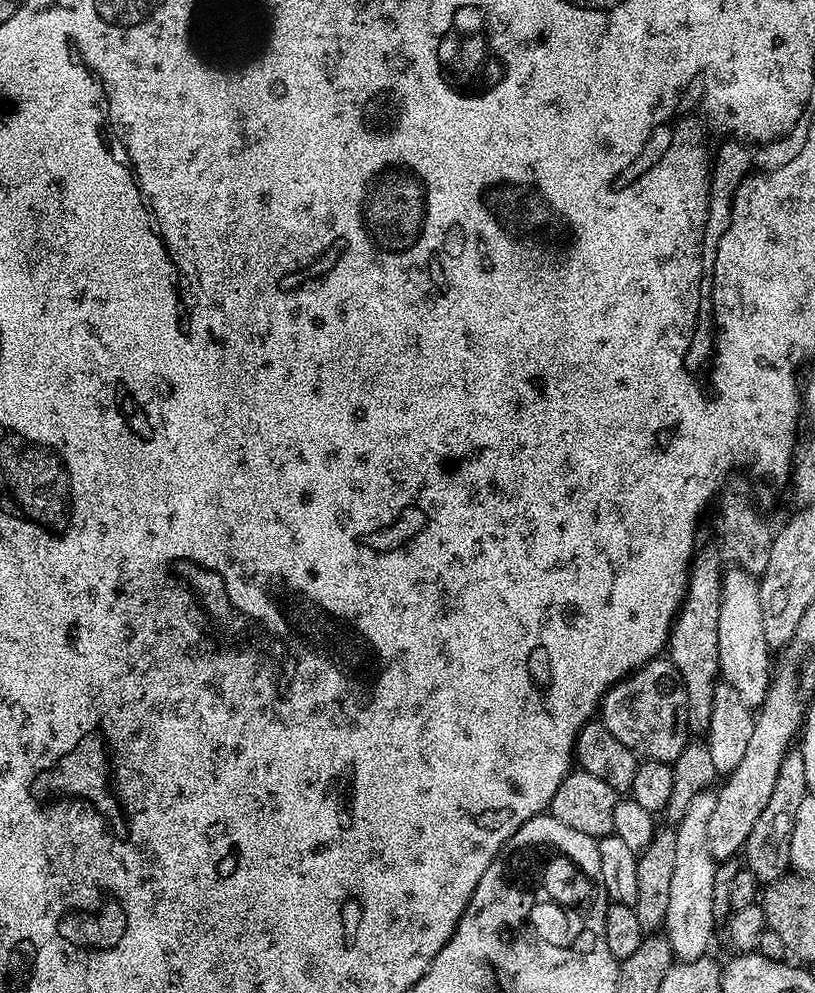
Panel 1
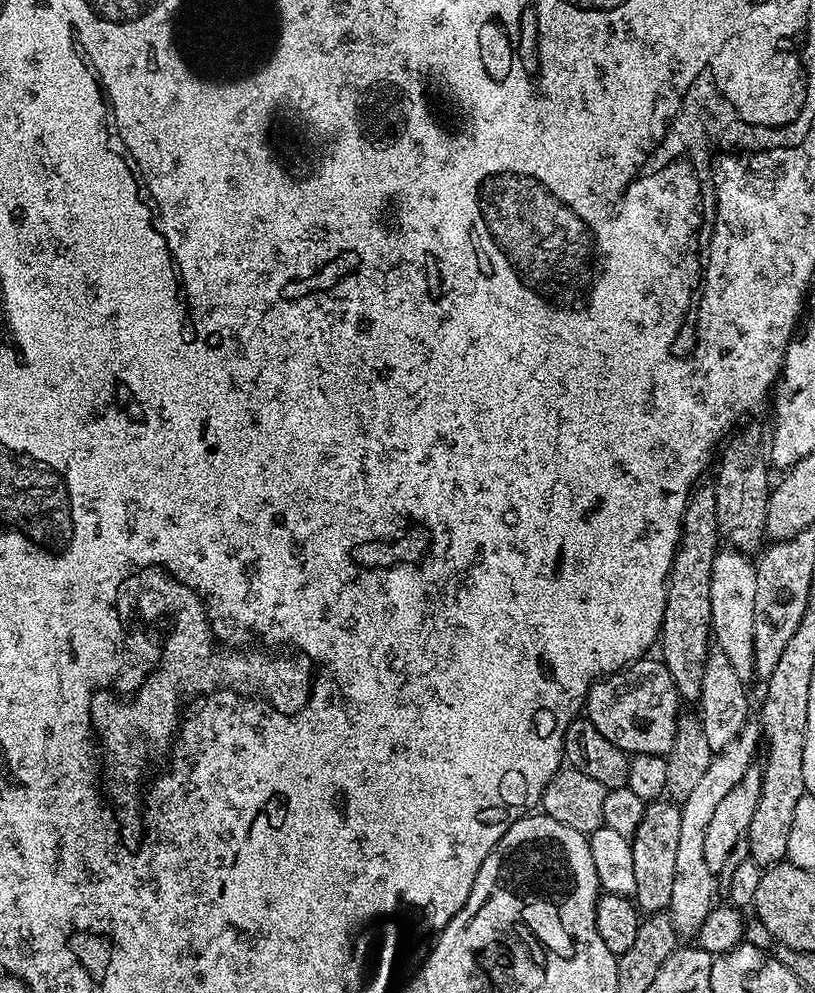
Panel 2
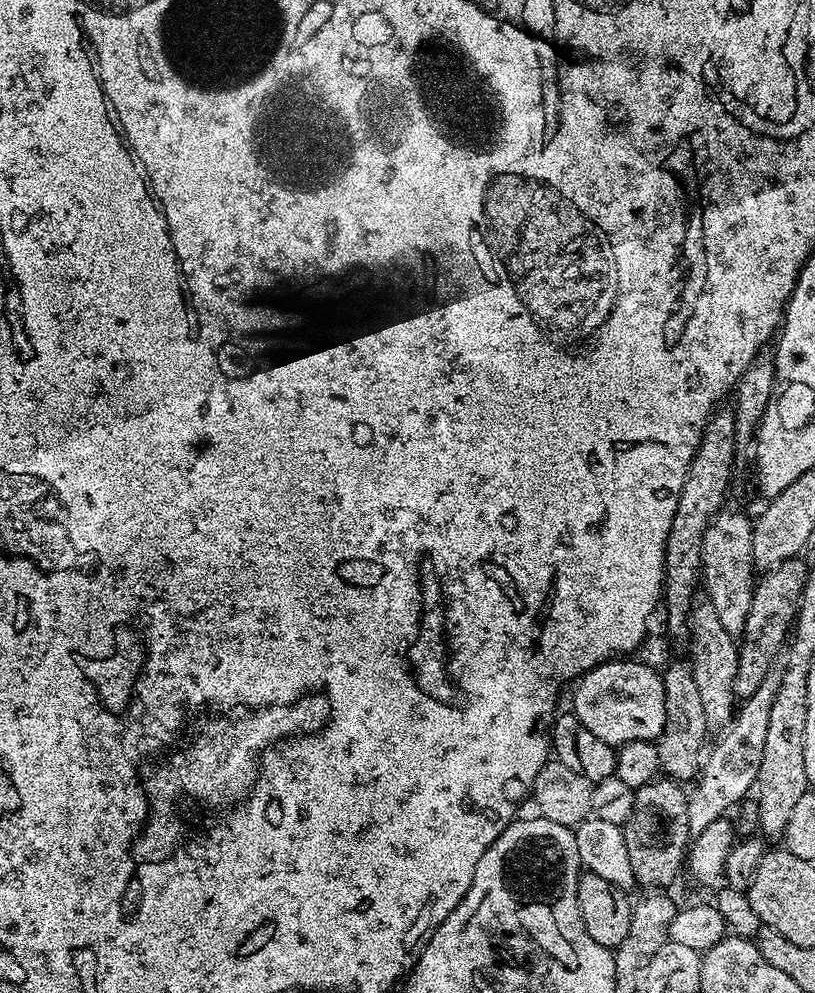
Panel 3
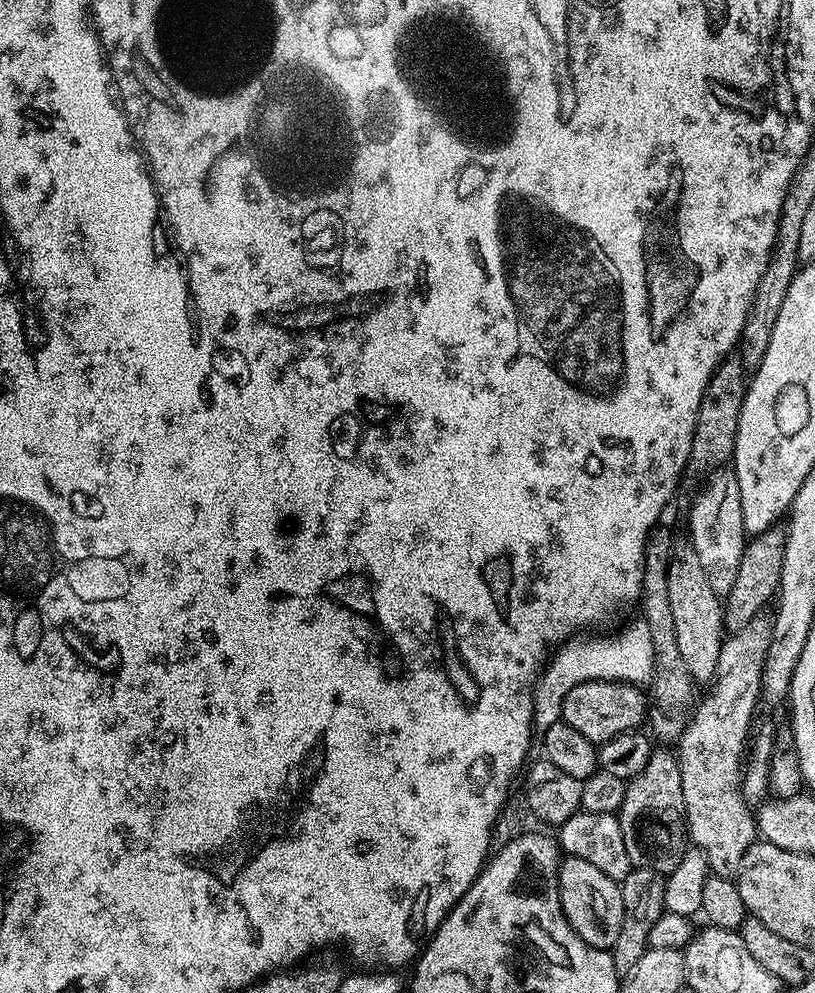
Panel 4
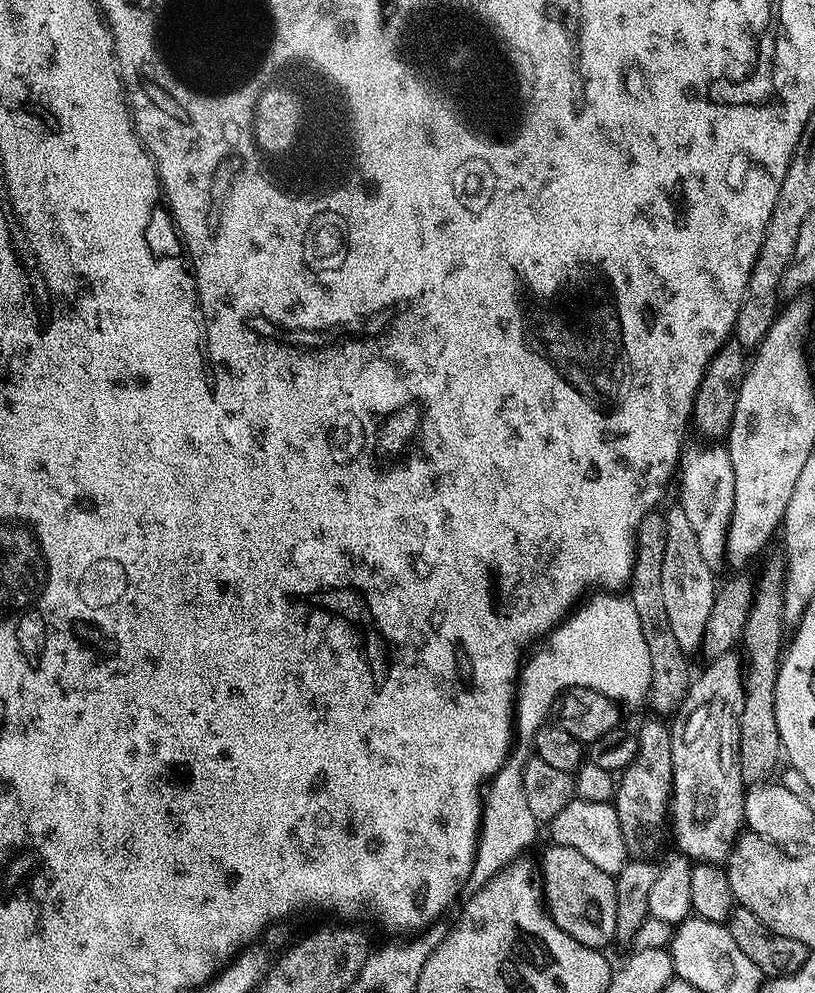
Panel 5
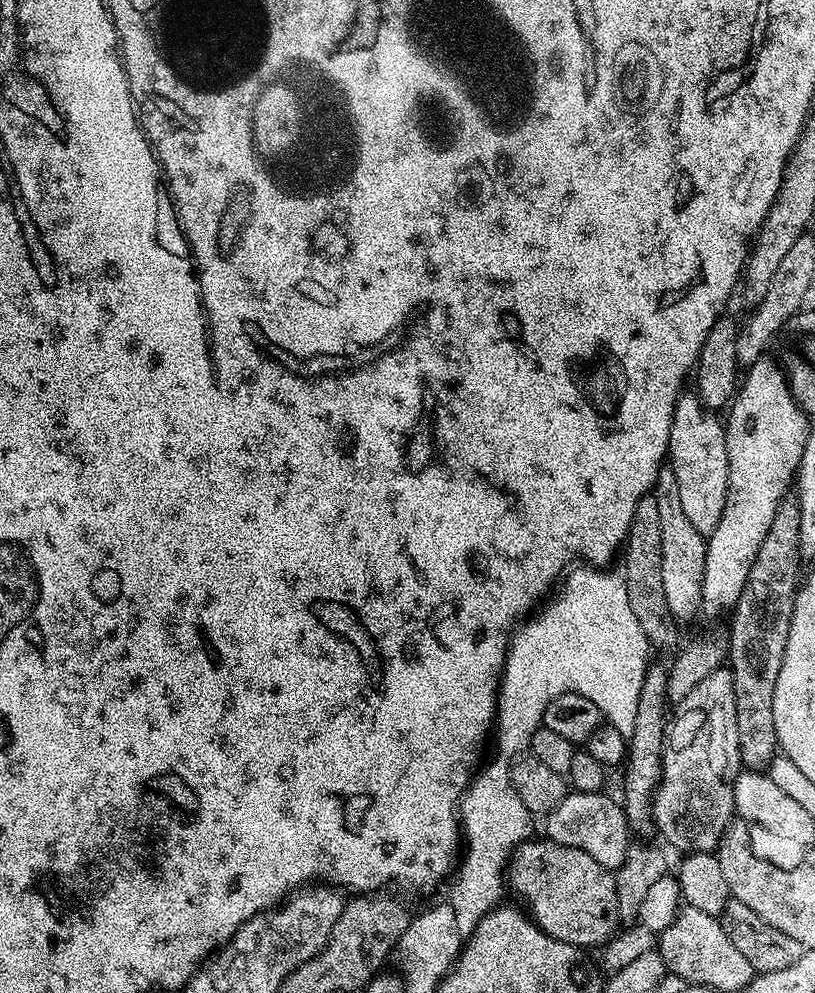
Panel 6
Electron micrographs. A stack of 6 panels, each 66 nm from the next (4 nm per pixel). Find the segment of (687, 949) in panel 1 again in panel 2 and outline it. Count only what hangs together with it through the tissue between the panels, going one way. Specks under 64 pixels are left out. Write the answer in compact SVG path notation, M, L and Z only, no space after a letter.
M748 722L738 733L737 737L724 749L717 751L710 762L710 770L706 770L705 776L694 785L694 790L690 798L686 798L680 804L682 814L682 834L678 838L678 854L674 858L674 894L670 894L670 902L667 911L672 918L672 924L677 933L695 934L706 922L706 914L714 907L714 897L716 891L716 877L706 866L706 826L710 826L710 817L714 814L714 809L730 790L753 767L756 756L756 747L762 744L762 728L759 723Z

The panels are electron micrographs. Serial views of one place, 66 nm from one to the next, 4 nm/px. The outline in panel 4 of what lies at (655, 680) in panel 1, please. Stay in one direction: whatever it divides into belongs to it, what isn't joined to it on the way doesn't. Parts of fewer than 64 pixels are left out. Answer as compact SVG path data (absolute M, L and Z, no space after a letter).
M587 680L574 686L570 694L566 694L562 718L570 726L574 726L578 734L590 738L592 744L605 744L610 737L639 729L643 720L645 723L646 696L639 691L642 692L635 683L627 680Z

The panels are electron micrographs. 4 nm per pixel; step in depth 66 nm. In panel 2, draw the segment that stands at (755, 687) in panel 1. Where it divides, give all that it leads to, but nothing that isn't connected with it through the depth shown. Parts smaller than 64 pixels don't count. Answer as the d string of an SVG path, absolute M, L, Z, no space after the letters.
M728 546L717 551L710 570L710 618L715 647L720 648L730 660L738 678L748 682L754 669L754 594L758 591L755 563L745 553Z

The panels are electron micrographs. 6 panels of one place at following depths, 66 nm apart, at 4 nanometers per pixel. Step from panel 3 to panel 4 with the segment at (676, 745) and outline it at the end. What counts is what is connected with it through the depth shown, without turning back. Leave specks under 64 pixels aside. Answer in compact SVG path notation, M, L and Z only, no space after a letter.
M657 526L653 528L651 535L648 536L648 545L644 548L644 591L642 593L642 605L644 604L644 612L642 619L646 622L646 626L650 626L650 638L654 642L654 670L650 687L652 687L652 696L650 692L650 704L656 707L656 713L651 713L650 724L652 720L651 735L657 741L661 740L664 744L675 745L684 737L684 732L688 729L694 717L694 709L697 707L698 698L696 700L696 691L698 691L697 683L692 680L689 669L685 665L684 659L681 657L681 651L678 650L678 641L675 638L675 628L673 611L670 610L670 597L667 594L667 576L670 559L673 557L672 552L672 532L665 526Z

